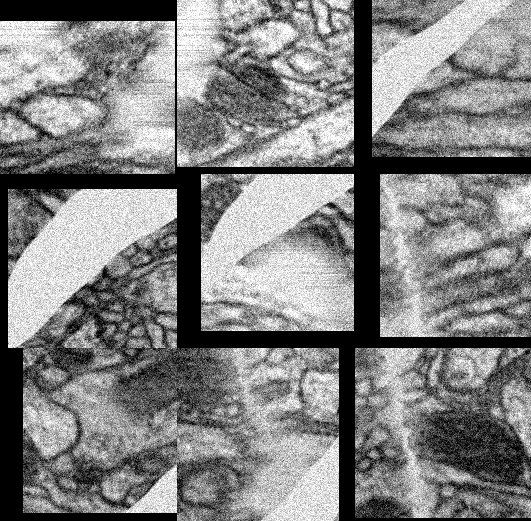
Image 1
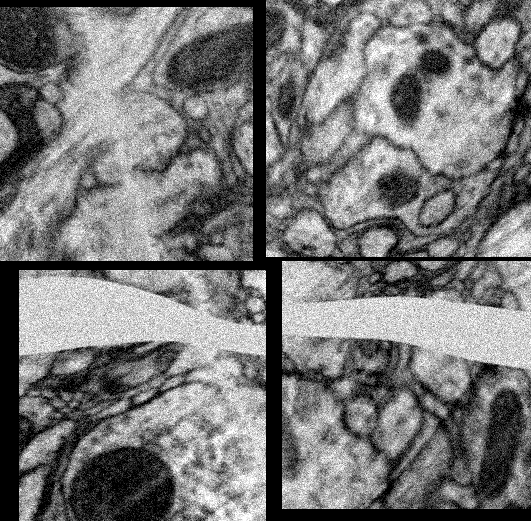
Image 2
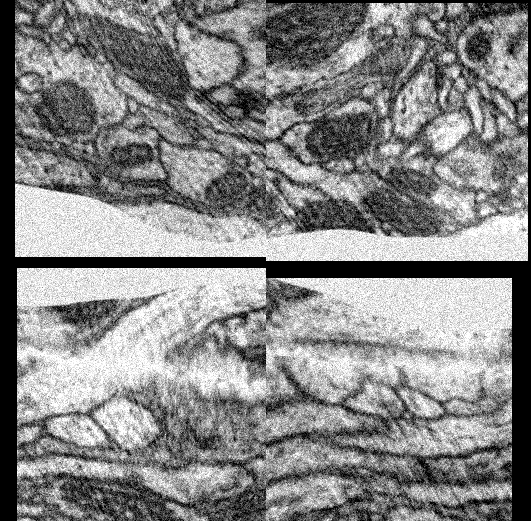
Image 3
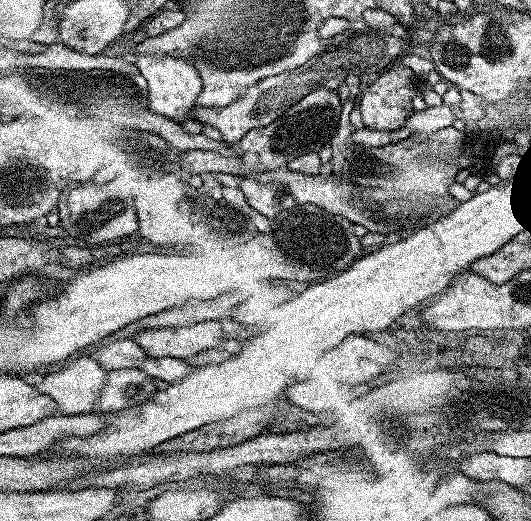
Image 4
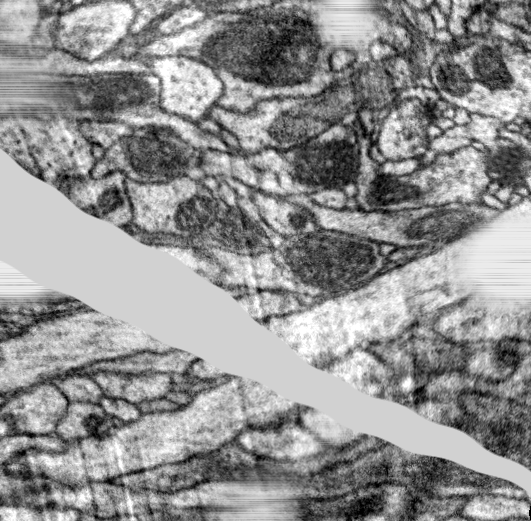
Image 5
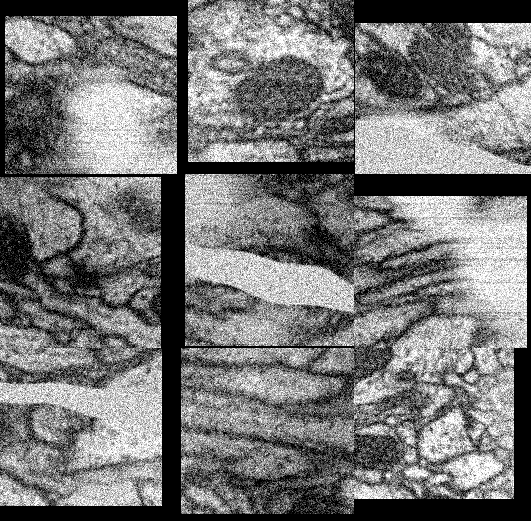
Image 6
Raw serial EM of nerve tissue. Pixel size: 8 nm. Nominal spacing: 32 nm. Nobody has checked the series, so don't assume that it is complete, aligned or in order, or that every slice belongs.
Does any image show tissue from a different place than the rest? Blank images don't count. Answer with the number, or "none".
2

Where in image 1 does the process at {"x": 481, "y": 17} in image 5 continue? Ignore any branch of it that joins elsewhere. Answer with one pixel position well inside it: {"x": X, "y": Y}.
{"x": 171, "y": 241}

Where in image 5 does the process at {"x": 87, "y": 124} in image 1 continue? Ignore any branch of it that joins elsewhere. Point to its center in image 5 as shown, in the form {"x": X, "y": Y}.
{"x": 360, "y": 377}

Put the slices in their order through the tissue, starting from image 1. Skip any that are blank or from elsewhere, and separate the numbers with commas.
1, 6, 3, 4, 5

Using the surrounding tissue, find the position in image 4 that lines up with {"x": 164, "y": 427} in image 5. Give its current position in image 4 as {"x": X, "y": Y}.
{"x": 212, "y": 380}

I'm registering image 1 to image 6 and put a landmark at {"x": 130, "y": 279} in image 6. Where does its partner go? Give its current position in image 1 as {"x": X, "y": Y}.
{"x": 123, "y": 476}

